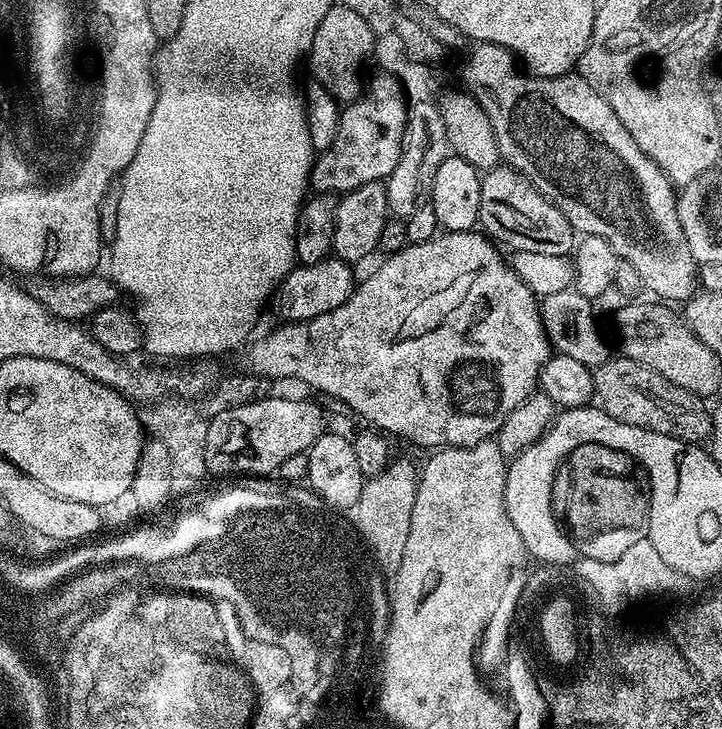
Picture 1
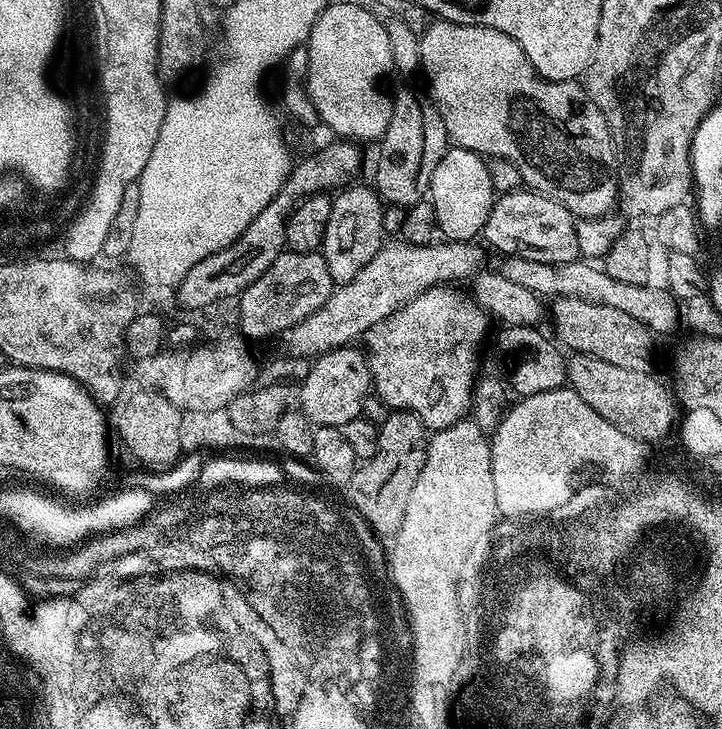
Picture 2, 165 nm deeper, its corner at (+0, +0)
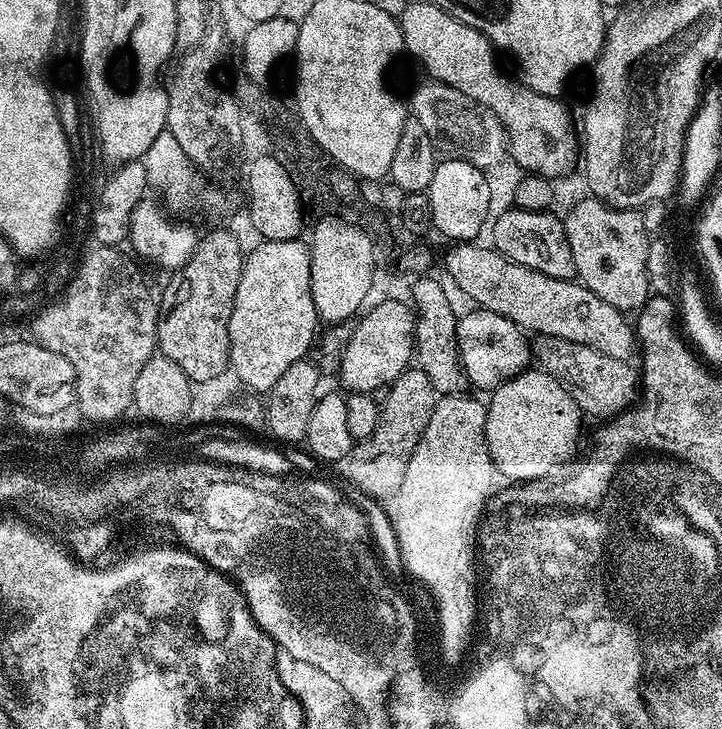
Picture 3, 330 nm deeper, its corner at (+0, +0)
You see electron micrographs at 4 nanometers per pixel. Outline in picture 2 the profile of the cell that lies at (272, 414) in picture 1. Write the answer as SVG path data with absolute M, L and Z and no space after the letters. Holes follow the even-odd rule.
M335 348L315 357L311 361L306 378L299 381L298 408L312 425L321 428L343 428L346 422L365 411L364 399L367 398L368 392L370 396L372 375L368 369L367 355L357 348Z

